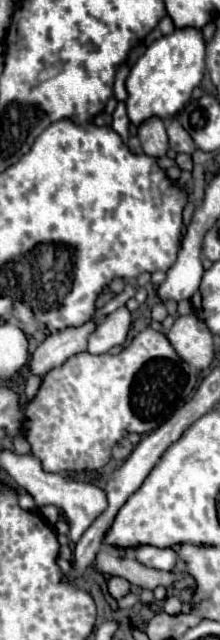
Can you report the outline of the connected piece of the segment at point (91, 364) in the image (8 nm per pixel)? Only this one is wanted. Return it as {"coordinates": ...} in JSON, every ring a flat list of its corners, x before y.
{"coordinates":[[146,328,142,330,128,348,120,354,90,354,80,352,68,358,62,366,52,368,36,396,24,406,24,422,22,434,32,448,32,456,36,456,46,472,86,472,100,470,110,460,112,446,128,436,130,432,148,434,162,426,194,392,196,386,196,368,190,368,170,346,168,338,160,332]]}

